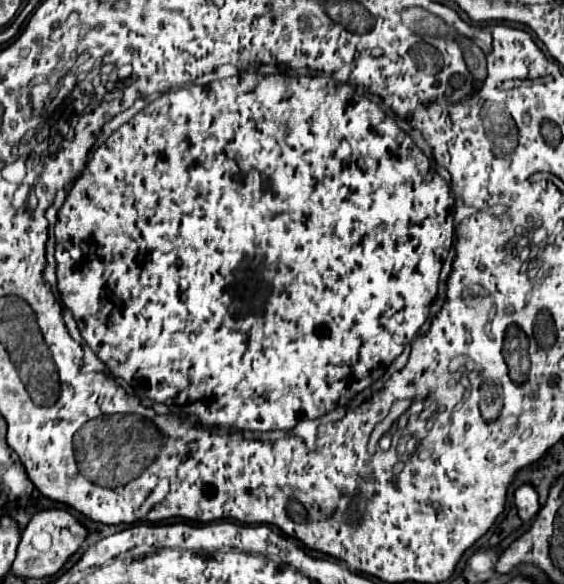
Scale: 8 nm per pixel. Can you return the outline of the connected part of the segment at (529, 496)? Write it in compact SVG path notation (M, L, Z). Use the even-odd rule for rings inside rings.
M523 483L515 489L515 505L523 521L531 521L539 509L539 495L531 483Z

